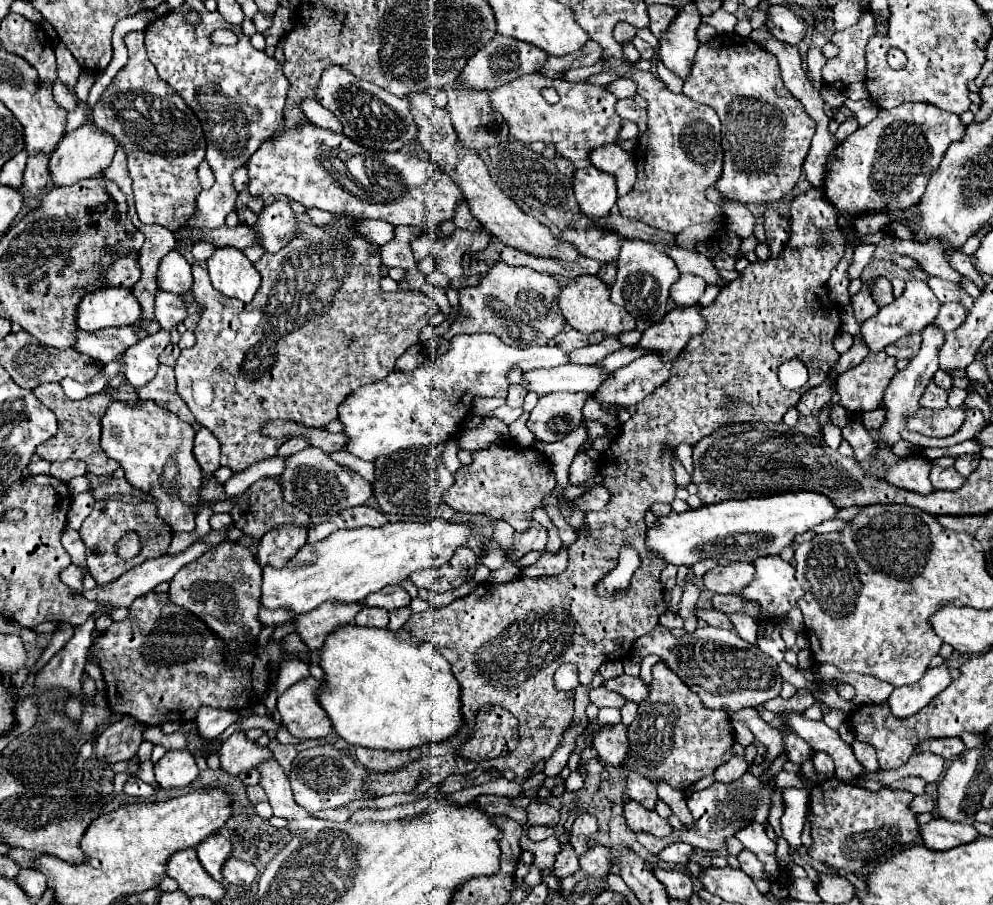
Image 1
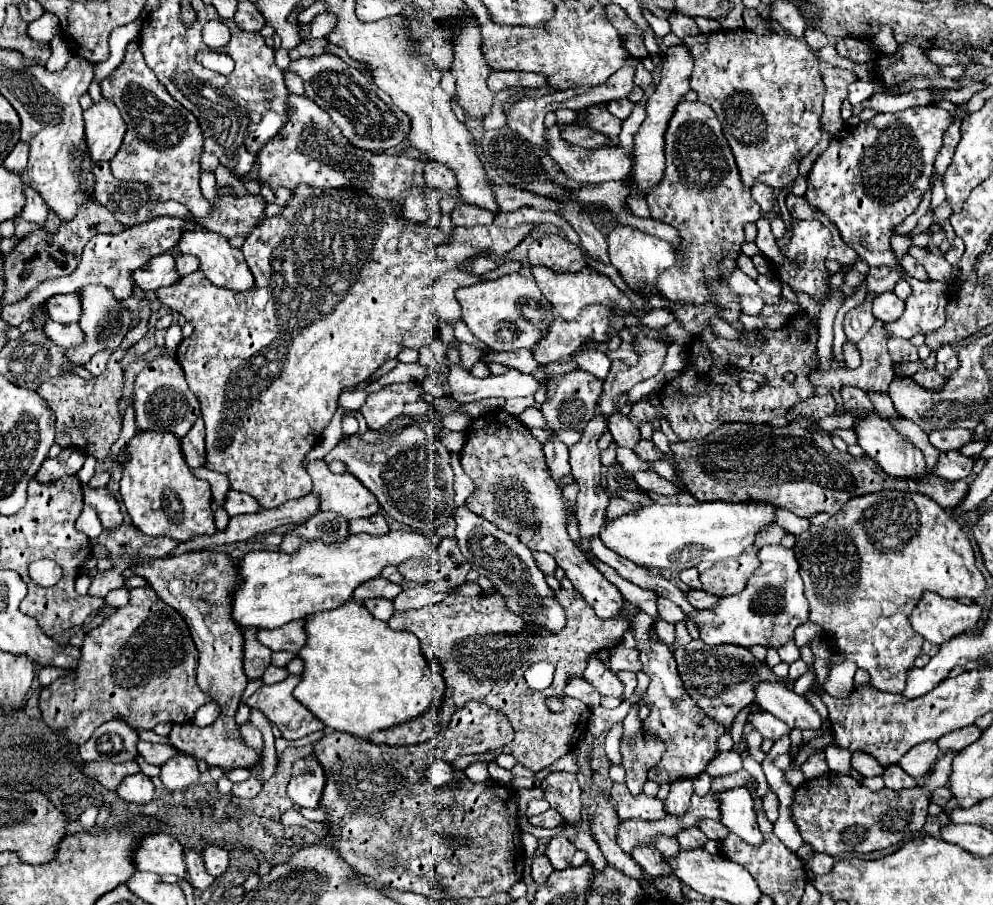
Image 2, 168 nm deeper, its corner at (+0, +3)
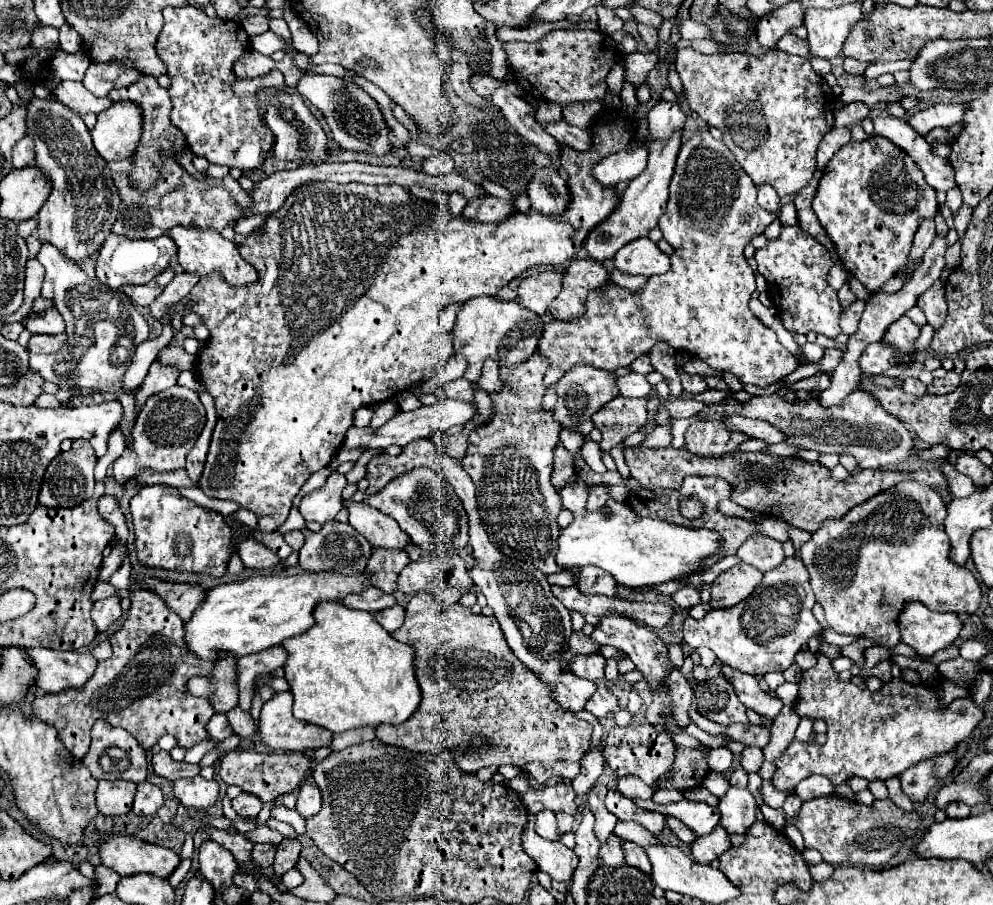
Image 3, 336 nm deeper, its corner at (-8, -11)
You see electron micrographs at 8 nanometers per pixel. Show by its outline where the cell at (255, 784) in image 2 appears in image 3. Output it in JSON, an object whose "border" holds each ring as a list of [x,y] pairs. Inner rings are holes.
{"border":[[[241,792],[237,798],[233,798],[233,810],[239,816],[257,816],[263,802],[257,796],[251,796],[247,792]]]}

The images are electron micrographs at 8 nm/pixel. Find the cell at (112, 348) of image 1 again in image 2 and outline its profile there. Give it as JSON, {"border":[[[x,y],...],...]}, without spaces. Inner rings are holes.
{"border":[[[45,318],[43,334],[51,342],[55,342],[57,346],[63,346],[63,348],[71,348],[71,346],[77,346],[79,342],[83,342],[83,332],[79,330],[79,324],[59,324],[59,322],[51,322],[49,318]]]}

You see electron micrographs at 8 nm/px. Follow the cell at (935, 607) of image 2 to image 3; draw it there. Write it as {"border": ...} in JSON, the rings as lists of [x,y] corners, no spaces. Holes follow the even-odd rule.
{"border":[[[919,602],[907,604],[899,616],[901,642],[915,648],[921,656],[933,656],[951,646],[961,628],[963,624],[955,612],[935,612]]]}

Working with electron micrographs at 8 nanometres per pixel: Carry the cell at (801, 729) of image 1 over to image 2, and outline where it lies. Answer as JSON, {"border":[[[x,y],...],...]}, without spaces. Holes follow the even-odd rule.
{"border":[[[759,682],[755,684],[755,704],[783,720],[791,728],[819,730],[821,718],[817,710],[799,694],[787,690],[781,682]]]}

